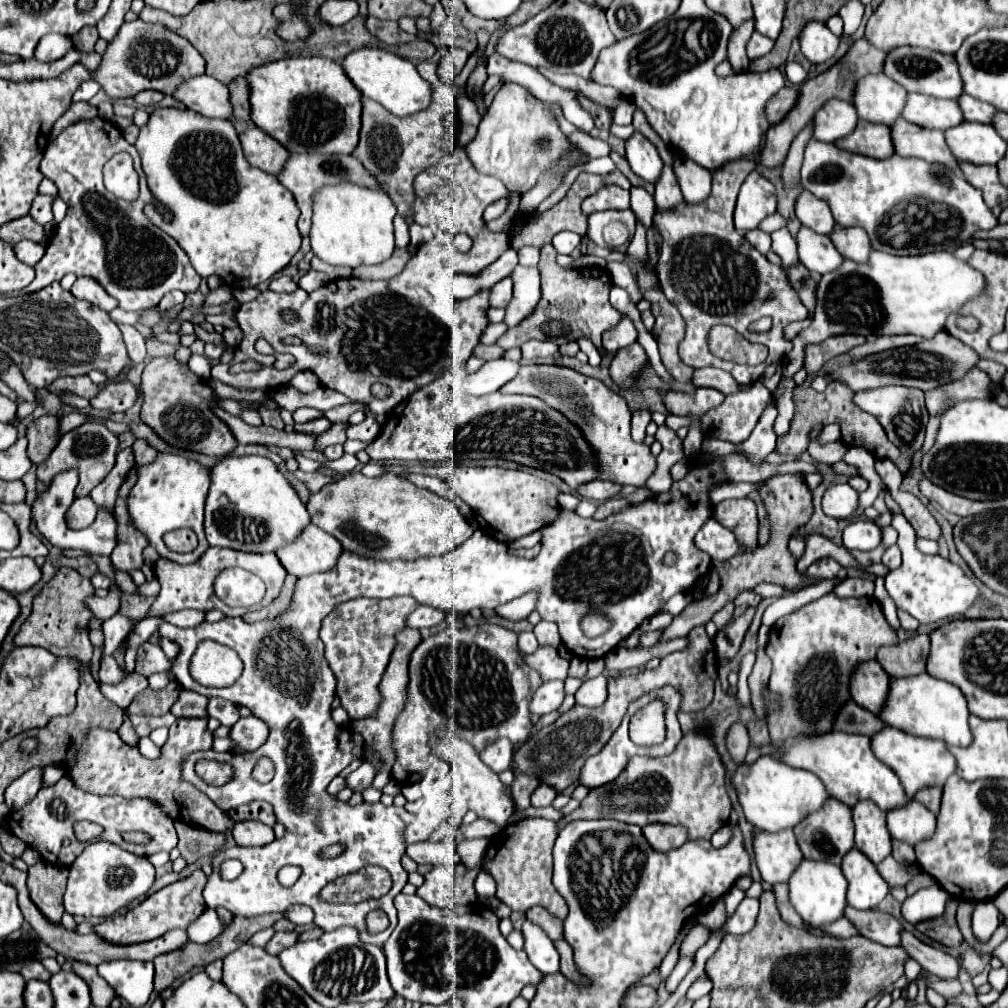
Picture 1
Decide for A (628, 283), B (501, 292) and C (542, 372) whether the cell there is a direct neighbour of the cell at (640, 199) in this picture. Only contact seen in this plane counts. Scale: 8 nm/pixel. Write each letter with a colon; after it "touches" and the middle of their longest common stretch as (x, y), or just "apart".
A: apart
B: apart
C: apart

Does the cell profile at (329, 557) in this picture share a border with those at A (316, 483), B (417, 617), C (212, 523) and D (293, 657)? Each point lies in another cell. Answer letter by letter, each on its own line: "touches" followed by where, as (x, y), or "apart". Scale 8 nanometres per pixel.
A: apart
B: apart
C: touches (293, 540)
D: touches (324, 570)

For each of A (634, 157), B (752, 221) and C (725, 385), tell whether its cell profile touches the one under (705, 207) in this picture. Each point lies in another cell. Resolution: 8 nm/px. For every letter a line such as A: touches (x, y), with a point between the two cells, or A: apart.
A: apart
B: touches (736, 199)
C: touches (720, 369)

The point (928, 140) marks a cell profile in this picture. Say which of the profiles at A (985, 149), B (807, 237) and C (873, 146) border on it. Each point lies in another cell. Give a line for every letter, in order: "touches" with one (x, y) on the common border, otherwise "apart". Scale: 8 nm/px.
A: touches (949, 148)
B: apart
C: touches (891, 140)

